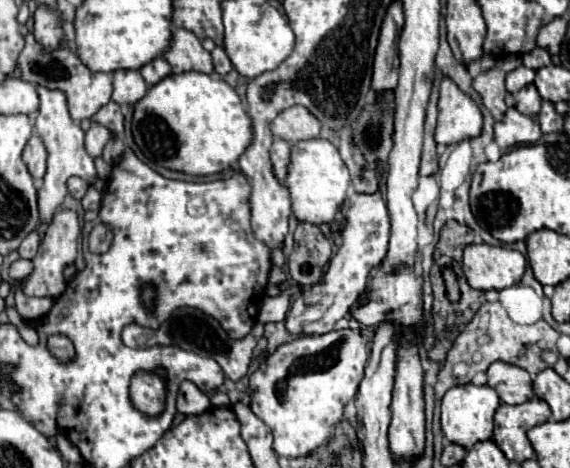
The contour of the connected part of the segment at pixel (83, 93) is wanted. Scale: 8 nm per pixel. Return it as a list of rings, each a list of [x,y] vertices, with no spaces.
[[[32,33],[26,37],[26,45],[18,57],[18,69],[20,69],[20,79],[26,83],[42,85],[48,89],[60,89],[68,99],[70,117],[76,123],[82,119],[90,119],[102,105],[110,101],[110,95],[112,95],[112,75],[110,73],[90,71],[86,65],[82,65],[78,55],[72,53],[66,45],[54,51],[46,51]]]

